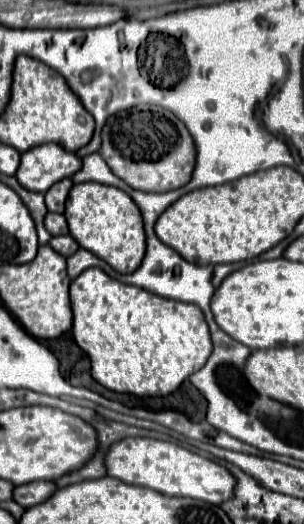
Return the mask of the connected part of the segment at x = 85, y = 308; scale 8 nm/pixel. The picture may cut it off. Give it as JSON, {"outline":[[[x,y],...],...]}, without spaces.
{"outline":[[[88,268],[70,282],[70,304],[74,312],[72,336],[92,362],[92,378],[114,392],[132,392],[136,396],[168,396],[190,374],[206,364],[212,350],[210,332],[202,310],[194,304],[168,300],[140,288],[122,284],[100,268]]]}

